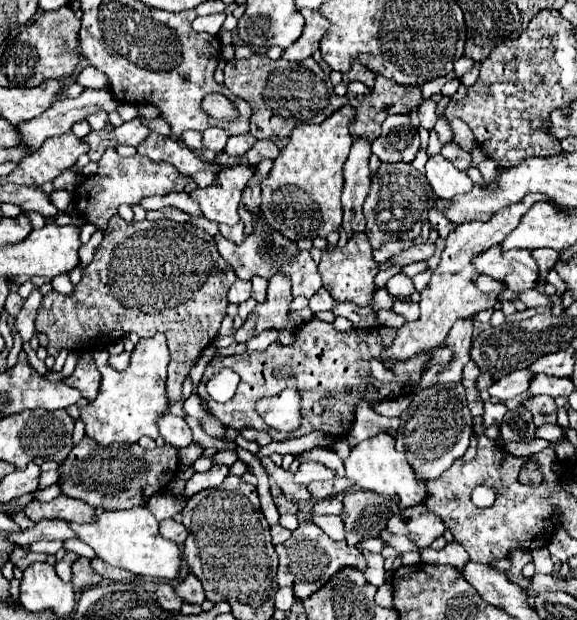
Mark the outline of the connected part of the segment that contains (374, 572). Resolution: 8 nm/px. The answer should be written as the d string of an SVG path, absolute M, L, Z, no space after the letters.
M361 543L357 545L359 551L363 553L363 557L369 561L369 569L365 571L365 579L375 587L381 587L385 583L385 569L383 569L383 555L381 553L371 553L367 551Z

